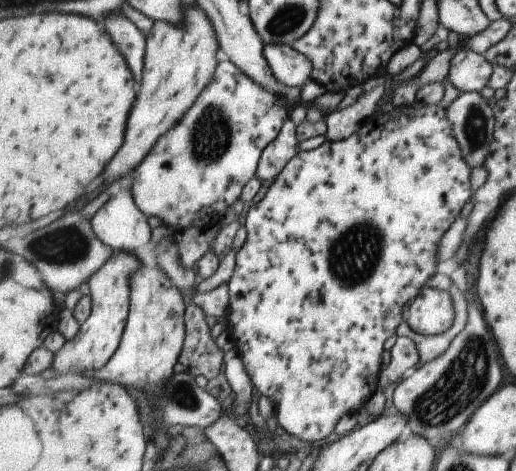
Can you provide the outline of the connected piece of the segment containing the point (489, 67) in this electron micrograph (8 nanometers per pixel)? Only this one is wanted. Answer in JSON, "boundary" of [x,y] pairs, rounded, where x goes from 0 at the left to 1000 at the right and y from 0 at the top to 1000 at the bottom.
{"boundary":[[[888,102],[872,127],[868,170],[895,197],[934,191],[950,183],[957,138],[921,106]]]}

